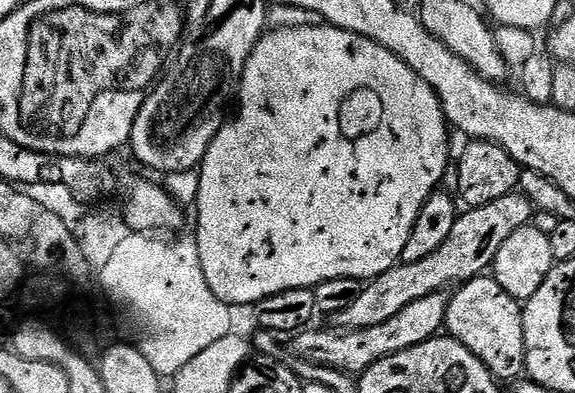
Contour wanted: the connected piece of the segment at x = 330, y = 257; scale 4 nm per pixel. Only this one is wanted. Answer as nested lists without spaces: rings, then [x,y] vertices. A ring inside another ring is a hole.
[[[320,27],[324,28],[280,28],[277,32],[265,31],[260,41],[256,43],[256,49],[250,54],[247,62],[244,63],[244,75],[238,81],[240,113],[237,114],[236,120],[229,119],[216,133],[216,137],[212,139],[206,150],[204,161],[198,166],[200,185],[196,188],[196,232],[194,231],[194,239],[198,246],[198,258],[202,262],[202,274],[206,274],[206,282],[210,286],[210,290],[214,290],[214,294],[223,304],[254,306],[260,300],[270,298],[274,294],[282,294],[282,290],[315,289],[316,285],[322,282],[330,282],[330,278],[354,278],[361,282],[367,282],[376,279],[377,276],[386,274],[386,270],[390,270],[395,264],[401,263],[402,250],[406,250],[406,242],[410,242],[410,234],[414,230],[412,210],[418,210],[414,206],[423,206],[432,197],[432,194],[426,194],[418,188],[429,188],[432,192],[437,191],[441,187],[440,179],[443,178],[444,171],[448,168],[448,132],[450,133],[450,125],[444,119],[444,111],[440,105],[440,100],[434,94],[434,90],[430,86],[426,86],[426,82],[422,82],[422,78],[418,78],[418,74],[414,74],[414,70],[410,70],[410,66],[406,66],[406,62],[402,62],[394,54],[390,54],[390,50],[378,46],[370,38],[348,32],[345,28]]]

